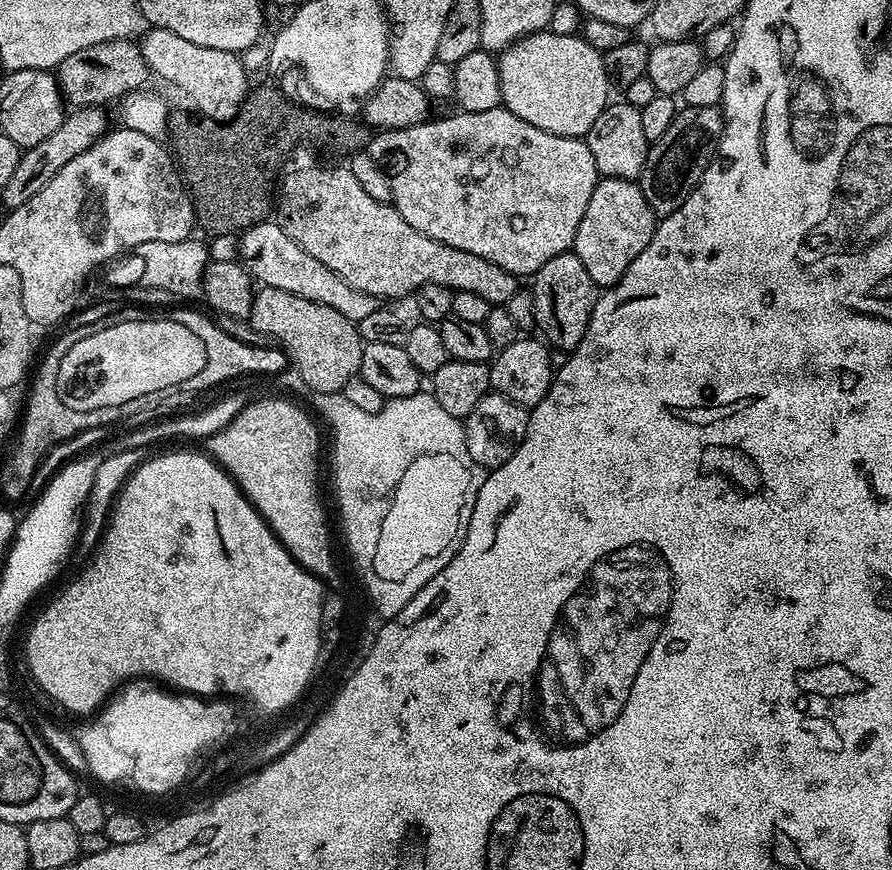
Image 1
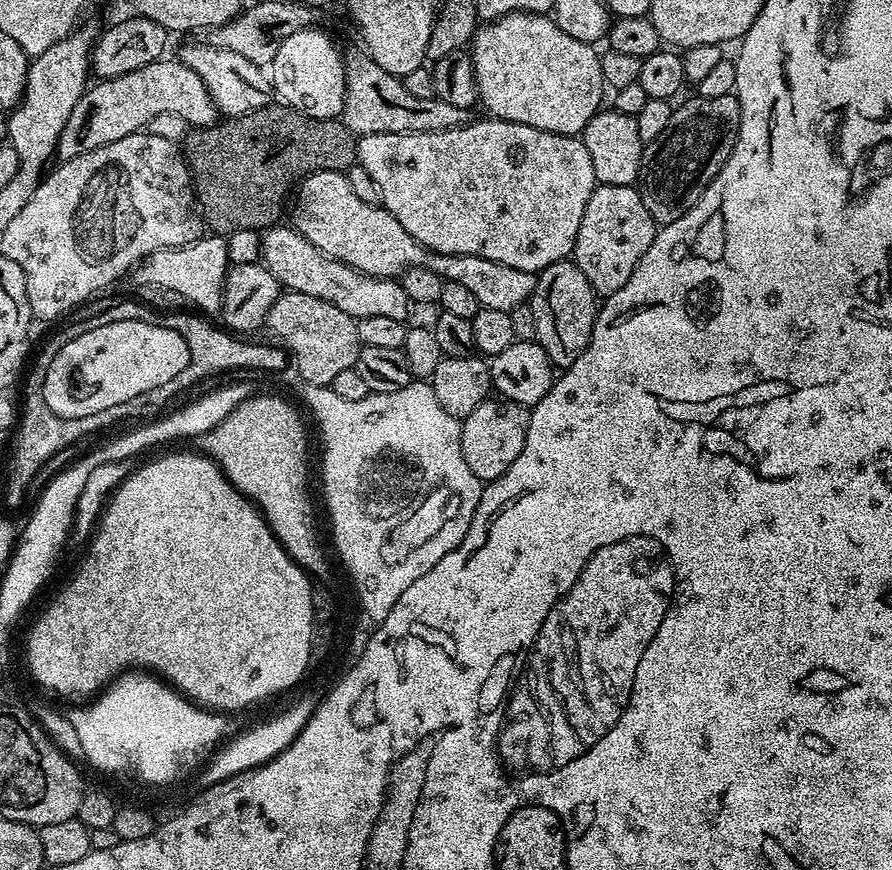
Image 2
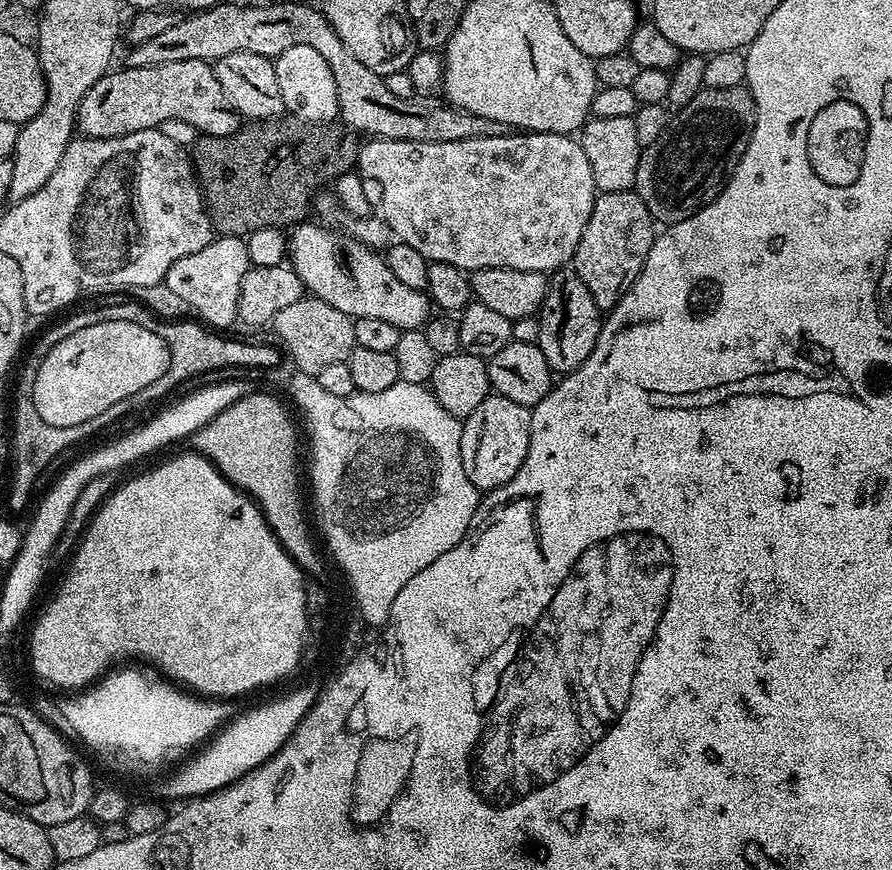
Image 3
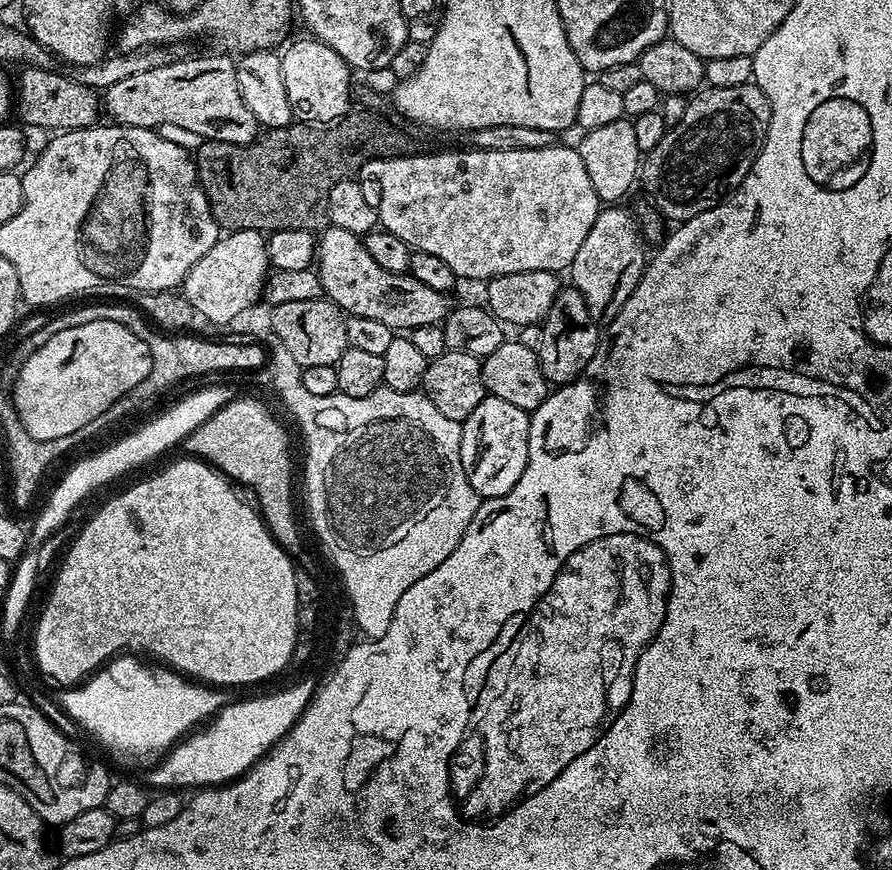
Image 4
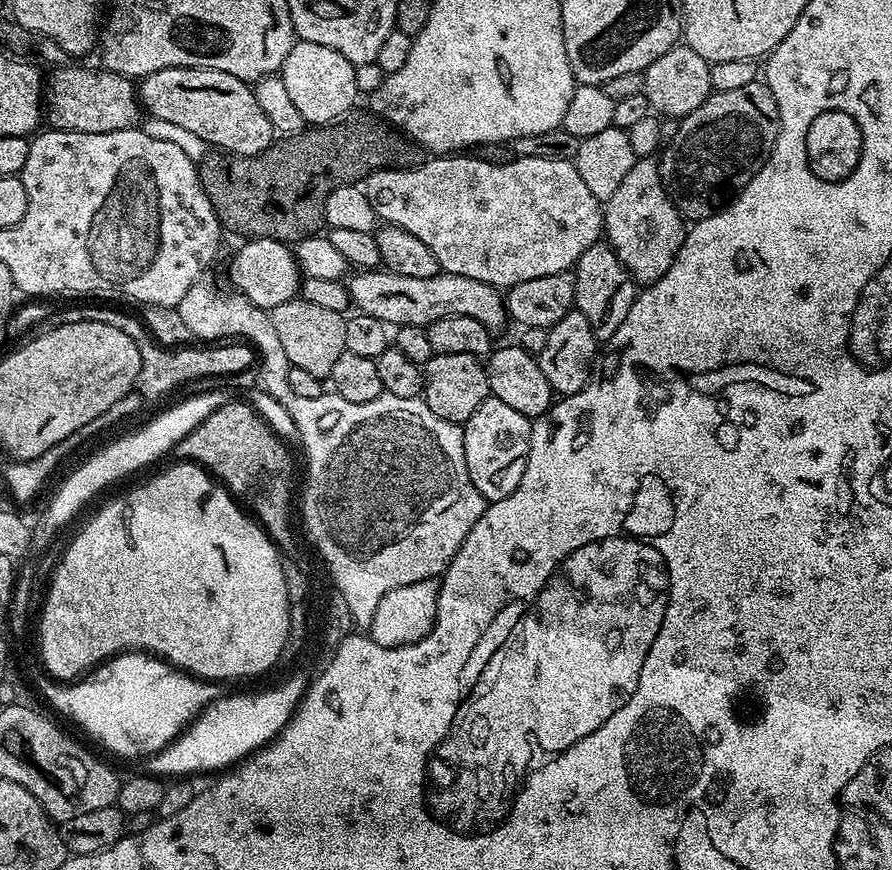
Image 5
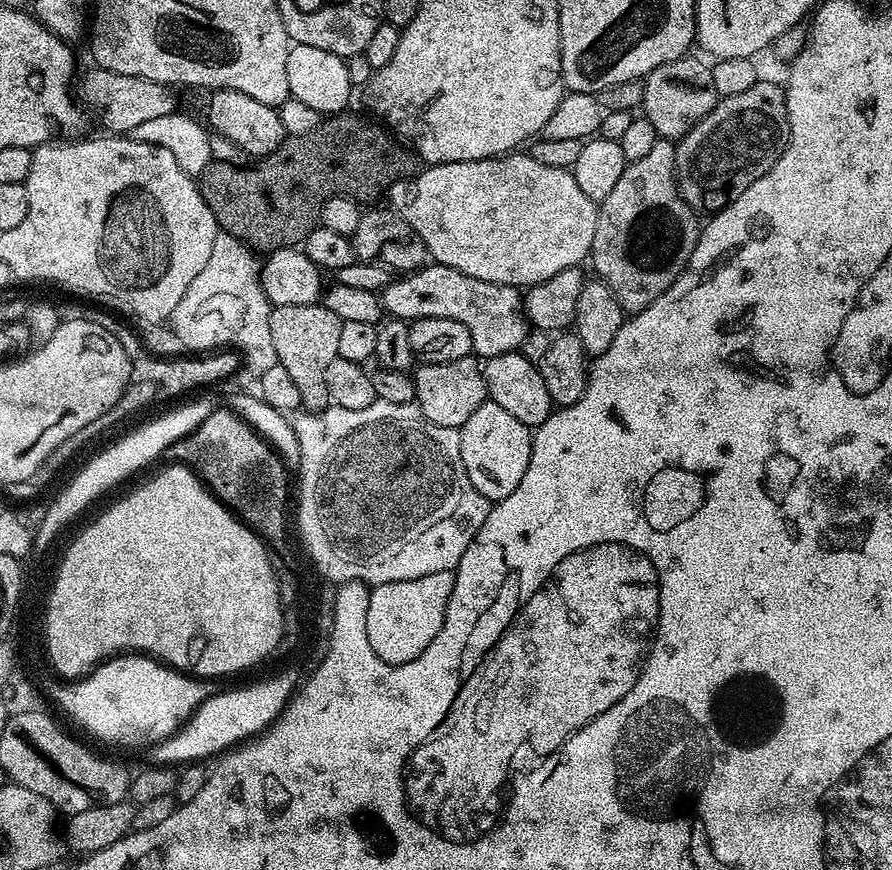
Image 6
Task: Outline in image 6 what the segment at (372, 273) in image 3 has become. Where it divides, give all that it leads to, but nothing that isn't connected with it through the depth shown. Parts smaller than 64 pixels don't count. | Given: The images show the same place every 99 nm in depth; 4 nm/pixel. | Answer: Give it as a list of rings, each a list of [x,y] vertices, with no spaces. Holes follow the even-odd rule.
[[[432,262],[411,274],[404,274],[393,279],[379,293],[379,298],[385,313],[397,320],[411,322],[433,316],[434,318],[450,318],[454,322],[462,322],[462,326],[466,326],[466,330],[470,330],[473,353],[480,358],[517,351],[521,342],[524,341],[524,335],[530,330],[524,314],[521,289],[494,282],[482,282],[482,278],[470,278],[470,274],[462,274],[445,264]]]

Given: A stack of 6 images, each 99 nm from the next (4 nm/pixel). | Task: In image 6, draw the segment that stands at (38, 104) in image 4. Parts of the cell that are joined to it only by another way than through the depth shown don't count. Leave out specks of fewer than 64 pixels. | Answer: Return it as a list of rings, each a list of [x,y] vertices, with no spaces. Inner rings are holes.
[[[95,66],[78,80],[78,100],[85,109],[89,108],[100,119],[101,129],[112,134],[130,134],[134,126],[153,118],[162,118],[165,114],[177,111],[176,96],[171,87],[150,78],[138,78],[130,74],[114,74],[105,68]]]

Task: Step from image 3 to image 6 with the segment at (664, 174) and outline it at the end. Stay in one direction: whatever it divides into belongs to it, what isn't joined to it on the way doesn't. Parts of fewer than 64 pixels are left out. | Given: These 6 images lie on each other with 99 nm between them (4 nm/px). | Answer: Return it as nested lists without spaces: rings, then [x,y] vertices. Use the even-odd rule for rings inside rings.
[[[761,78],[750,90],[742,94],[725,96],[717,99],[710,114],[703,116],[685,136],[681,136],[676,147],[676,184],[689,206],[701,213],[715,214],[721,212],[734,198],[738,198],[758,178],[762,178],[778,162],[782,150],[788,145],[788,111],[784,88],[771,84],[768,78]]]

